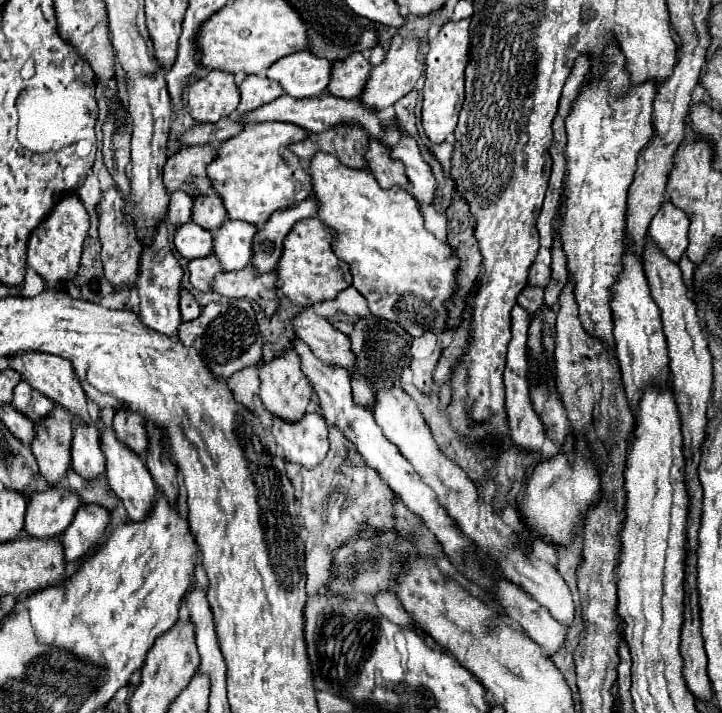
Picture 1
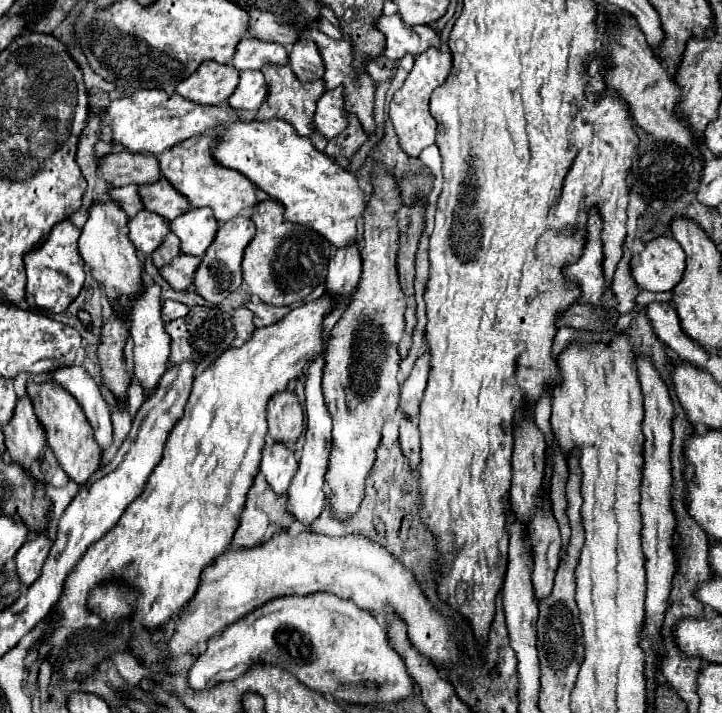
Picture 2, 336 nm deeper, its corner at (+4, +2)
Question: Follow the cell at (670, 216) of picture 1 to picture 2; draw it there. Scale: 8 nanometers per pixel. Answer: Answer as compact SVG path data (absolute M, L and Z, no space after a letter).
M658 236L638 254L638 266L634 266L632 276L644 290L666 292L682 278L684 268L686 256L680 244L672 236Z

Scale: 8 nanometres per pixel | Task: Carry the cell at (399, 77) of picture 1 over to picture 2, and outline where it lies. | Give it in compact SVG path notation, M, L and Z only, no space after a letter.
M338 86L334 90L324 92L324 96L316 104L316 114L314 114L314 126L316 130L332 140L334 136L342 134L348 126L346 118L346 104L344 104L344 86Z

